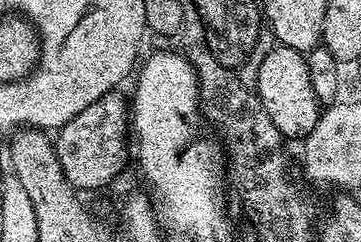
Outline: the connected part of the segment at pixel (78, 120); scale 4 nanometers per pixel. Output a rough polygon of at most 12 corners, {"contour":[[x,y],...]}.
{"contour":[[113,90],[53,136],[79,192],[127,170],[128,103]]}

